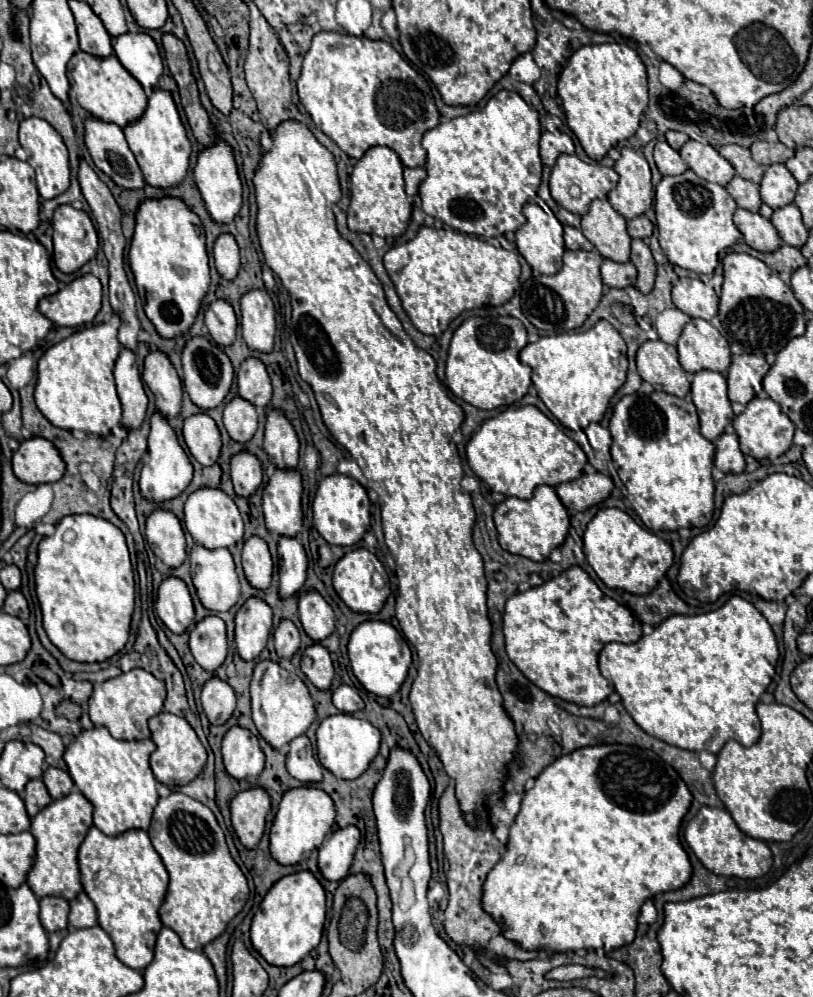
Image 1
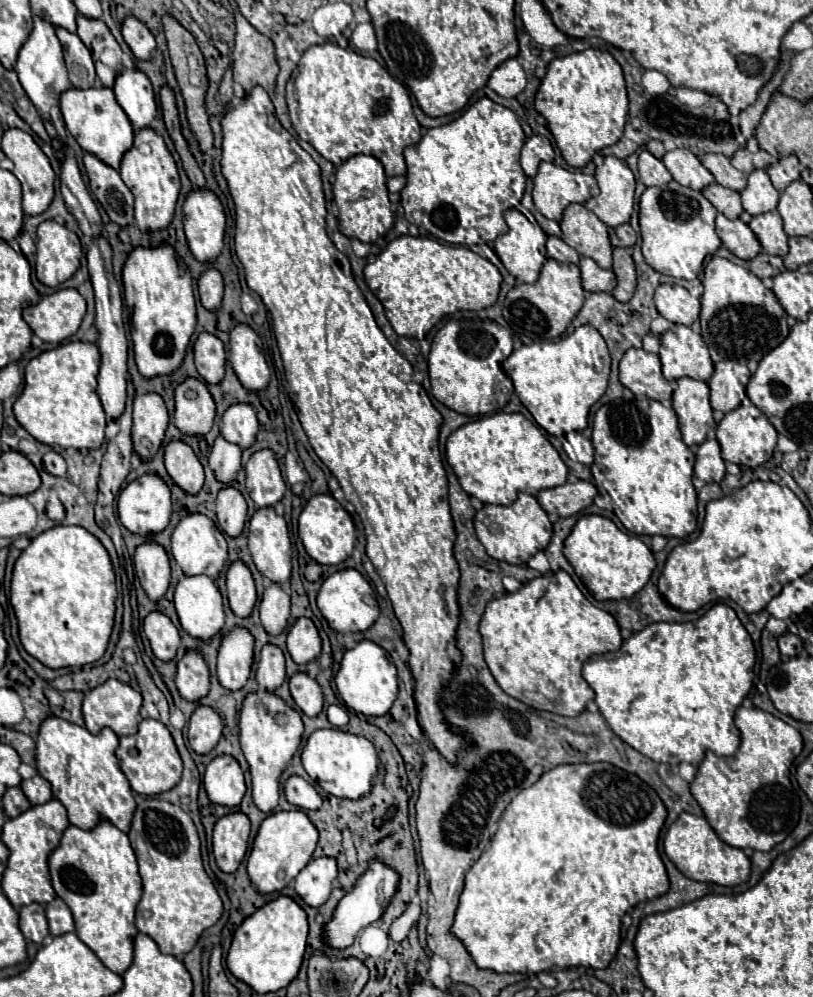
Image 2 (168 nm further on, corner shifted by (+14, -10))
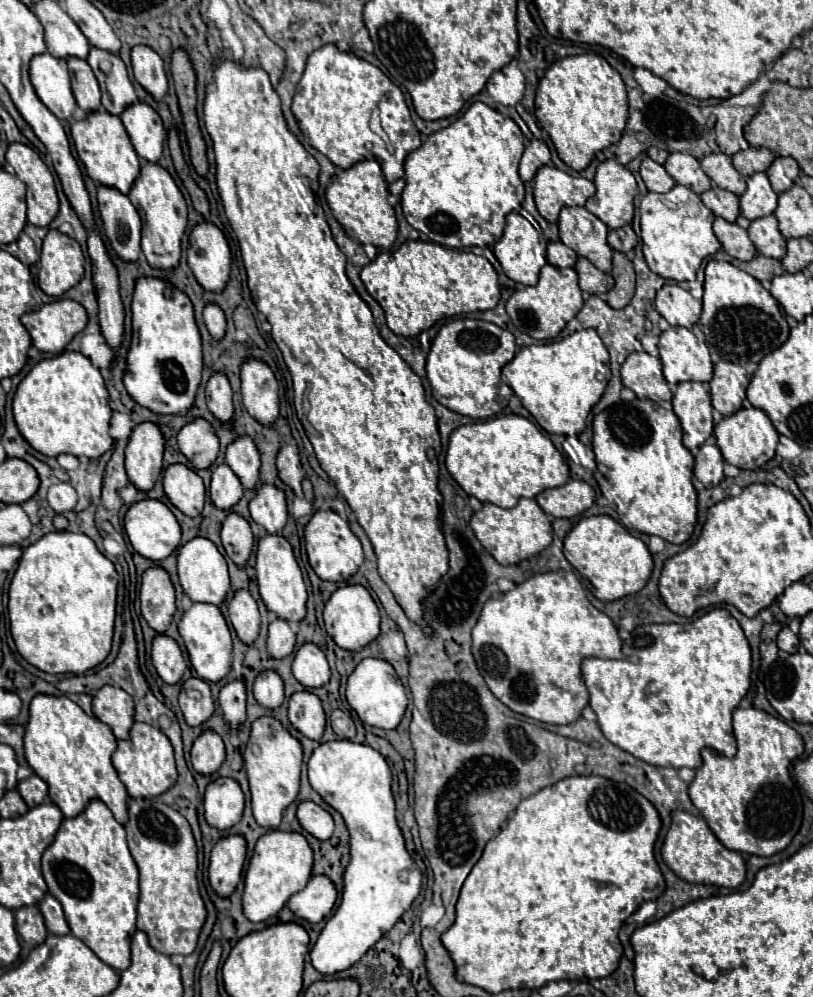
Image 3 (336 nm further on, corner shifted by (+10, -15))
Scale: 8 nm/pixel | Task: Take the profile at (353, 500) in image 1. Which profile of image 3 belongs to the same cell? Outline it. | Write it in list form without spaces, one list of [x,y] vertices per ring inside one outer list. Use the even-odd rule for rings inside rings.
[[[316,511],[304,529],[304,543],[312,569],[320,579],[326,581],[346,581],[350,575],[356,573],[364,559],[358,537],[350,531],[348,521],[342,519],[336,511]]]

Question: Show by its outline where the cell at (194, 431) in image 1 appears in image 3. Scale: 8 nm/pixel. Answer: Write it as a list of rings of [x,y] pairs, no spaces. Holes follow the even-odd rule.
[[[174,463],[164,471],[164,493],[184,515],[196,517],[202,513],[206,489],[202,477],[182,463]]]

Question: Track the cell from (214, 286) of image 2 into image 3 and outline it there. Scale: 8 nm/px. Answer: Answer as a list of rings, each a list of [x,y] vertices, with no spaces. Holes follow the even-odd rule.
[[[208,303],[204,307],[204,321],[206,321],[206,327],[208,327],[208,331],[212,333],[214,339],[224,337],[226,317],[224,317],[224,311],[216,303]]]

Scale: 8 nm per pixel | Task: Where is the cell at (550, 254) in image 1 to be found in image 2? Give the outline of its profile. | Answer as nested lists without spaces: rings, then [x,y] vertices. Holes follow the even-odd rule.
[[[514,208],[506,210],[504,220],[510,230],[494,240],[494,252],[518,282],[532,284],[546,260],[546,234]]]

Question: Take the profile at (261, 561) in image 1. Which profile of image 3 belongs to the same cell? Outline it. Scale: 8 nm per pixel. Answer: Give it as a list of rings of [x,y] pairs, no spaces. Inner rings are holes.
[[[238,589],[228,605],[228,617],[244,643],[254,643],[260,629],[258,603],[248,589]]]

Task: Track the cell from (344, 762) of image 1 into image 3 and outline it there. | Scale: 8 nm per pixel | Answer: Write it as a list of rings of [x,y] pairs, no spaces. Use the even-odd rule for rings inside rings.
[[[350,739],[320,743],[310,755],[308,779],[314,791],[318,791],[318,795],[322,795],[322,799],[328,805],[332,805],[336,811],[342,813],[350,831],[350,863],[344,873],[344,893],[342,893],[340,907],[326,921],[318,941],[310,951],[312,965],[322,975],[334,975],[354,965],[386,931],[394,927],[394,923],[402,917],[402,913],[410,909],[412,901],[420,895],[422,873],[416,869],[412,857],[404,847],[404,839],[394,815],[394,797],[390,791],[392,785],[390,767],[376,749],[362,743],[354,743]]]

